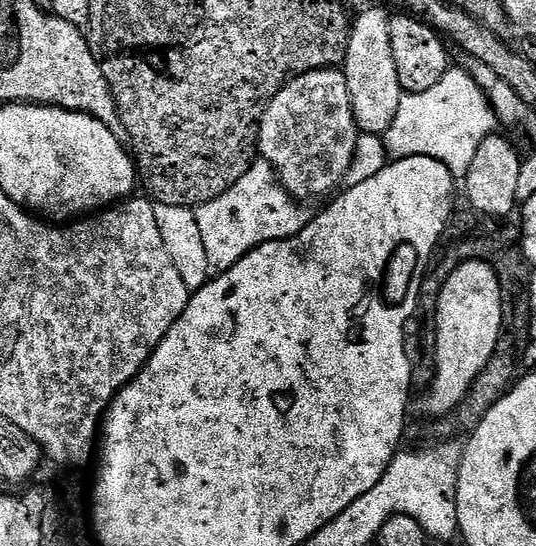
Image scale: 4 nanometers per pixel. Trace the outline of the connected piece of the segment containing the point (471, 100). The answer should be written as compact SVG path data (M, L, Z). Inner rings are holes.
M451 69L444 73L444 77L440 77L440 81L436 81L436 85L432 85L432 89L403 94L395 120L384 134L386 151L394 159L407 159L413 155L432 157L443 163L455 177L462 177L470 168L479 145L489 135L495 134L494 125L496 126L496 118L485 92L478 87L466 69Z

